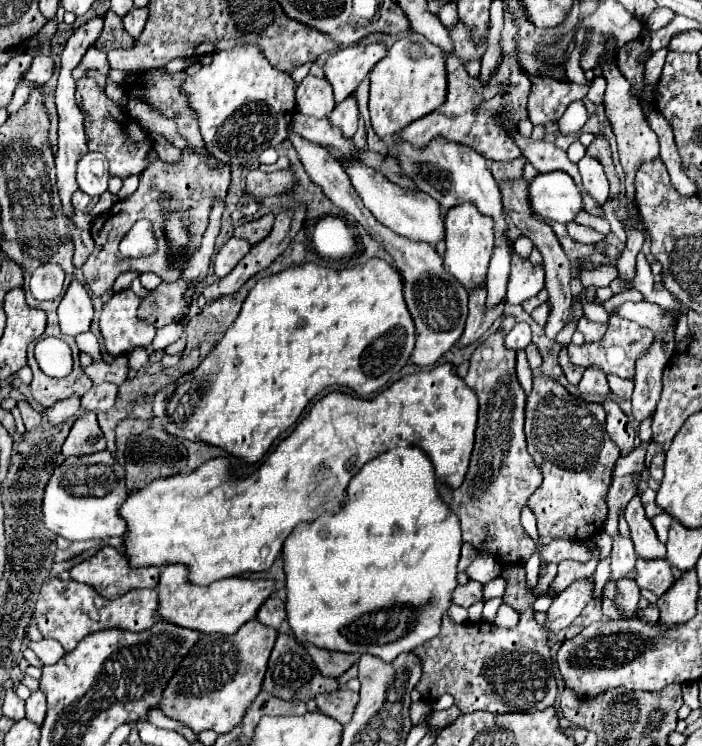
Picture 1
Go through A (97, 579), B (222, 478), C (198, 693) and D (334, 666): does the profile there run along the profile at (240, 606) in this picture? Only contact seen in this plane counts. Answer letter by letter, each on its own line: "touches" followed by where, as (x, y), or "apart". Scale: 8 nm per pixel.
A: touches (159, 578)
B: touches (196, 583)
C: touches (228, 633)
D: apart

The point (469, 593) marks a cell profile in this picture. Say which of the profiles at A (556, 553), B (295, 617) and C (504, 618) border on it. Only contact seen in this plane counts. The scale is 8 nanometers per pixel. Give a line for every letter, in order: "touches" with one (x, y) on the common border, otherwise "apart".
A: apart
B: touches (452, 594)
C: apart

